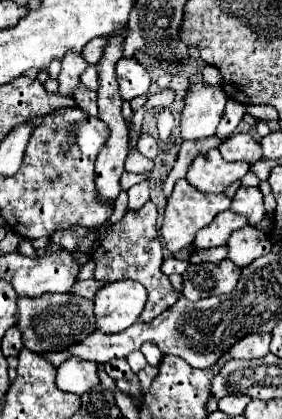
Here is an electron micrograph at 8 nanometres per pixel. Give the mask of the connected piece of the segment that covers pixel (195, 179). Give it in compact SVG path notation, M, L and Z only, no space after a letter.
M216 148L192 160L186 180L200 192L224 192L228 184L242 178L250 170L248 162L226 162Z

